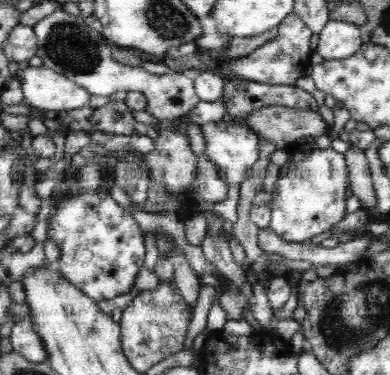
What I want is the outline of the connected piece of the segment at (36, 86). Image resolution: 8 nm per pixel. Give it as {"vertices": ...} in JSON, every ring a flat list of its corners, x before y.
{"vertices":[[23,66,21,90,27,104,40,112,70,111,89,105,91,93,67,76,45,67]]}

